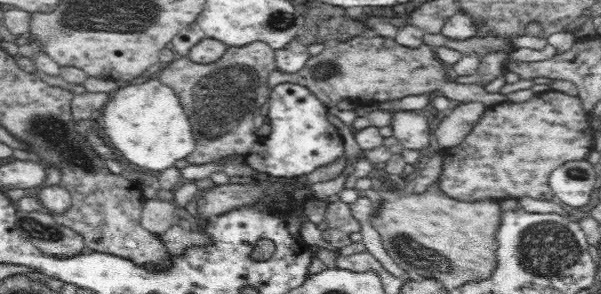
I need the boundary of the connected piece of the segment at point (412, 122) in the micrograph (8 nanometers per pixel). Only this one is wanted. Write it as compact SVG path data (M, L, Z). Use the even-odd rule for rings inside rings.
M398 111L391 124L393 136L411 152L421 152L429 146L430 127L424 115L416 111Z

